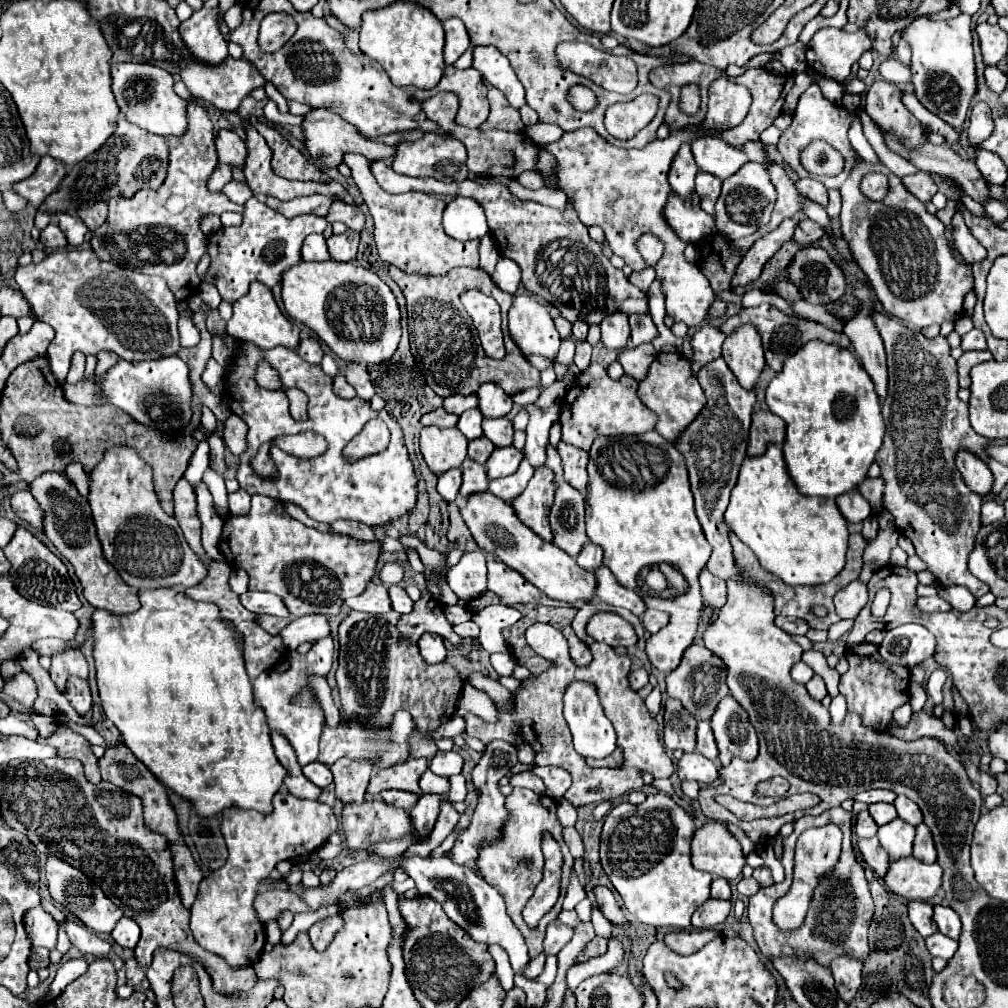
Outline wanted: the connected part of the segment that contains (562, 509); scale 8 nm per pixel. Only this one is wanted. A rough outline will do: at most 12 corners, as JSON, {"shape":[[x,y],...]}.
{"shape":[[550,444],[555,472],[553,544],[577,558],[585,542],[585,496],[565,484]]}

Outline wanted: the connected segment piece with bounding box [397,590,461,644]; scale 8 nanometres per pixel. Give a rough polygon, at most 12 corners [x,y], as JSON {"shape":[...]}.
{"shape":[[427,590],[397,628],[417,642],[427,630],[459,644],[443,606]]}

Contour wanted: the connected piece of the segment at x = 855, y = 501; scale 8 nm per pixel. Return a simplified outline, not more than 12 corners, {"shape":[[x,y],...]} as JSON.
{"shape":[[845,492],[837,506],[847,522],[863,522],[871,516],[861,492]]}

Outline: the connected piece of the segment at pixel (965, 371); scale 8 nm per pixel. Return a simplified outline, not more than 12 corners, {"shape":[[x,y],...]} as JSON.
{"shape":[[989,350],[963,352],[957,360],[959,388],[971,386],[969,370],[993,360]]}

